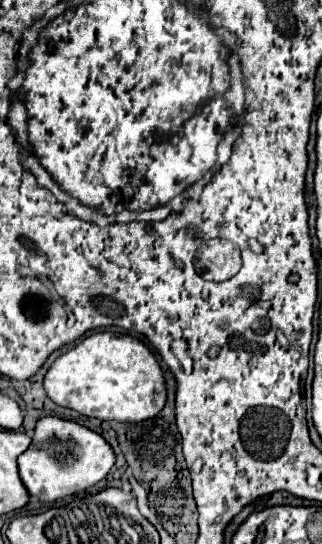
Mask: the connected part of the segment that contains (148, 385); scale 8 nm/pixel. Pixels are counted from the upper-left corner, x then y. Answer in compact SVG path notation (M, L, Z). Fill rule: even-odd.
M96 332L80 340L66 354L58 356L50 370L44 376L44 390L50 400L58 406L72 408L84 416L94 416L100 420L116 420L116 422L142 422L154 418L166 404L166 386L164 374L150 352L150 348L132 336L114 336L112 332Z

